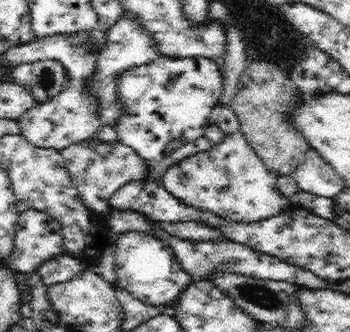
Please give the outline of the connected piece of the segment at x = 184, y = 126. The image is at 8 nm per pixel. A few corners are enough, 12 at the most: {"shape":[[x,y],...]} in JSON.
{"shape":[[205,56],[117,76],[117,141],[152,166],[203,136],[225,84]]}

